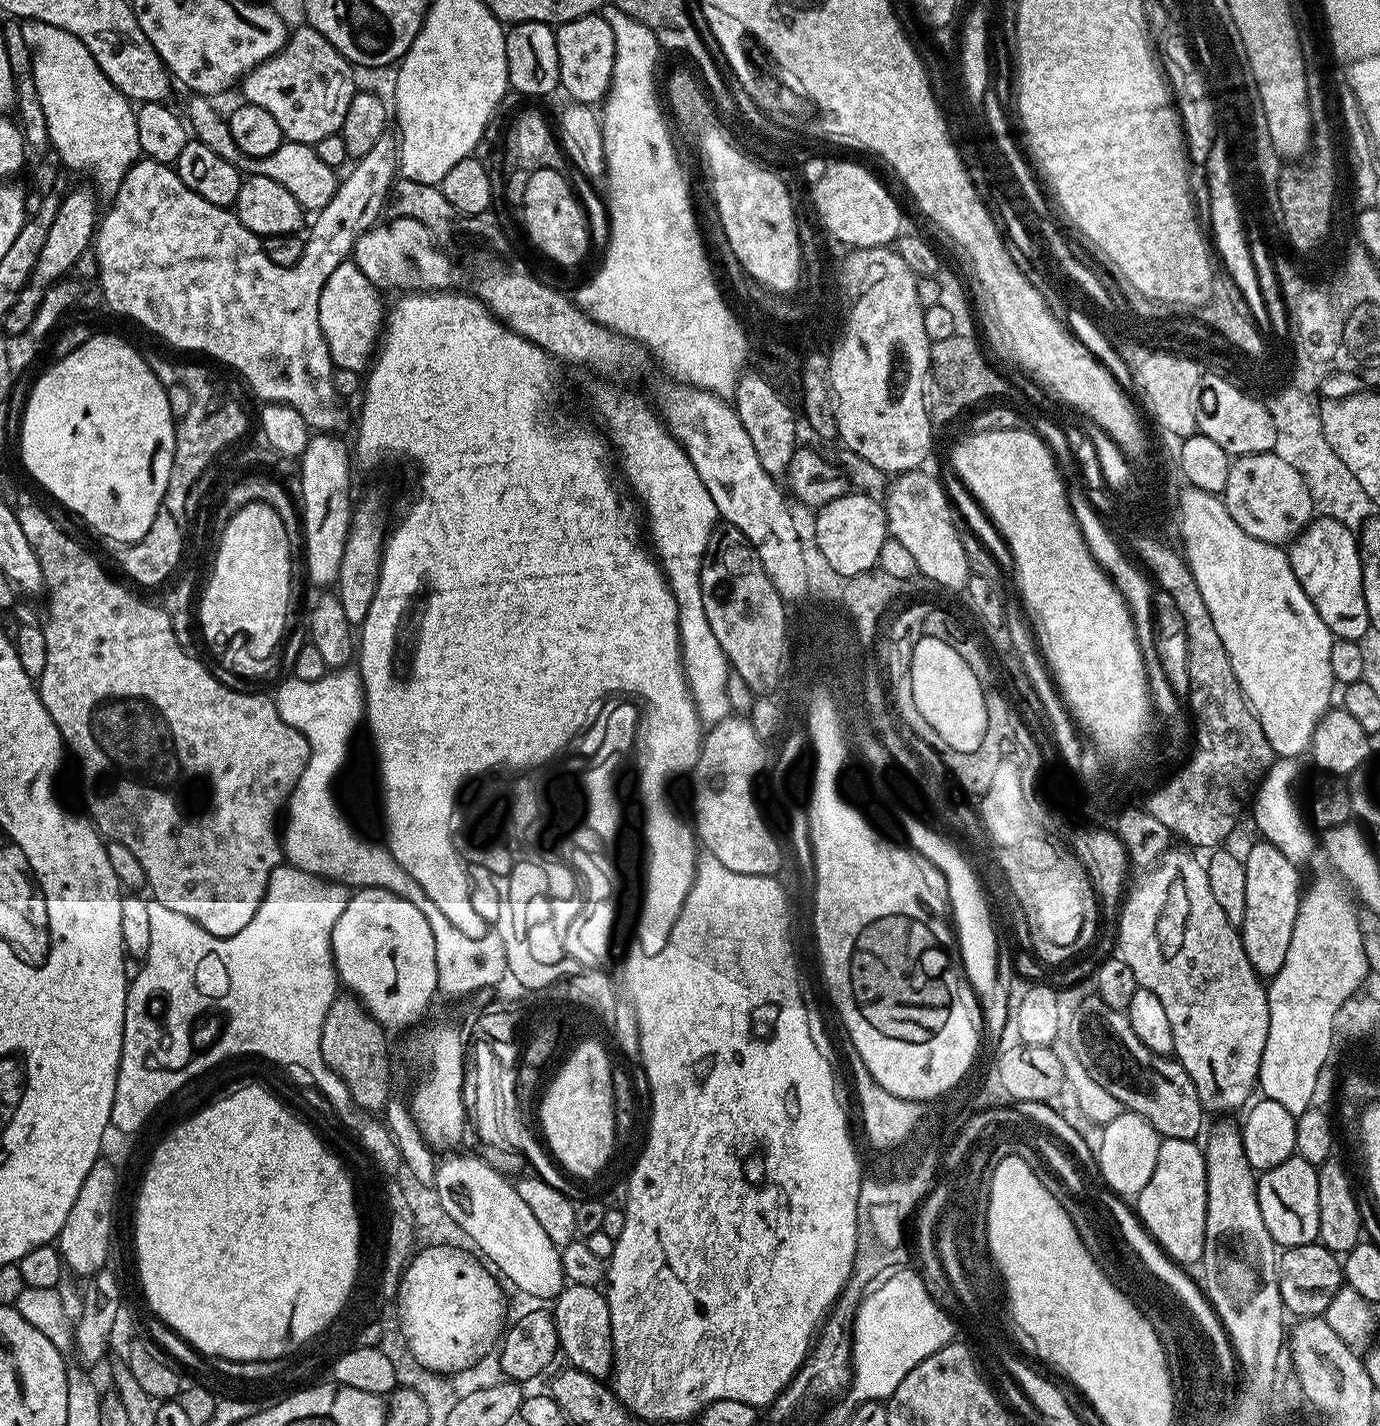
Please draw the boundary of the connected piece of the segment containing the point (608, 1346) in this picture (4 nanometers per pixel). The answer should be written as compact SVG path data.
M569 1283L552 1304L553 1320L559 1336L560 1352L571 1367L590 1374L594 1380L607 1379L615 1364L613 1358L613 1328L608 1299L595 1285L590 1287Z

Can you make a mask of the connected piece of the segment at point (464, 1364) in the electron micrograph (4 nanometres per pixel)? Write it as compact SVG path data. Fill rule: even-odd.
M445 1244L421 1247L405 1266L394 1297L408 1353L426 1370L437 1374L458 1373L474 1366L488 1351L497 1347L506 1328L504 1292L499 1283L501 1281L471 1252Z

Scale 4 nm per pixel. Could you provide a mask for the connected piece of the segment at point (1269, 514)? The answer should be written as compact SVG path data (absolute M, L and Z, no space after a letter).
M1275 450L1235 457L1222 499L1230 518L1234 518L1246 534L1267 544L1287 545L1314 520L1310 490L1302 474L1298 474L1286 458L1278 458Z

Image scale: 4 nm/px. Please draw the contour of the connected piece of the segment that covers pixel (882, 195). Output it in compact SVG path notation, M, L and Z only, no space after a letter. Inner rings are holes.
M829 163L828 169L811 189L816 212L824 228L836 240L849 244L849 249L883 248L891 245L902 232L900 208L884 189L884 184L860 164Z

